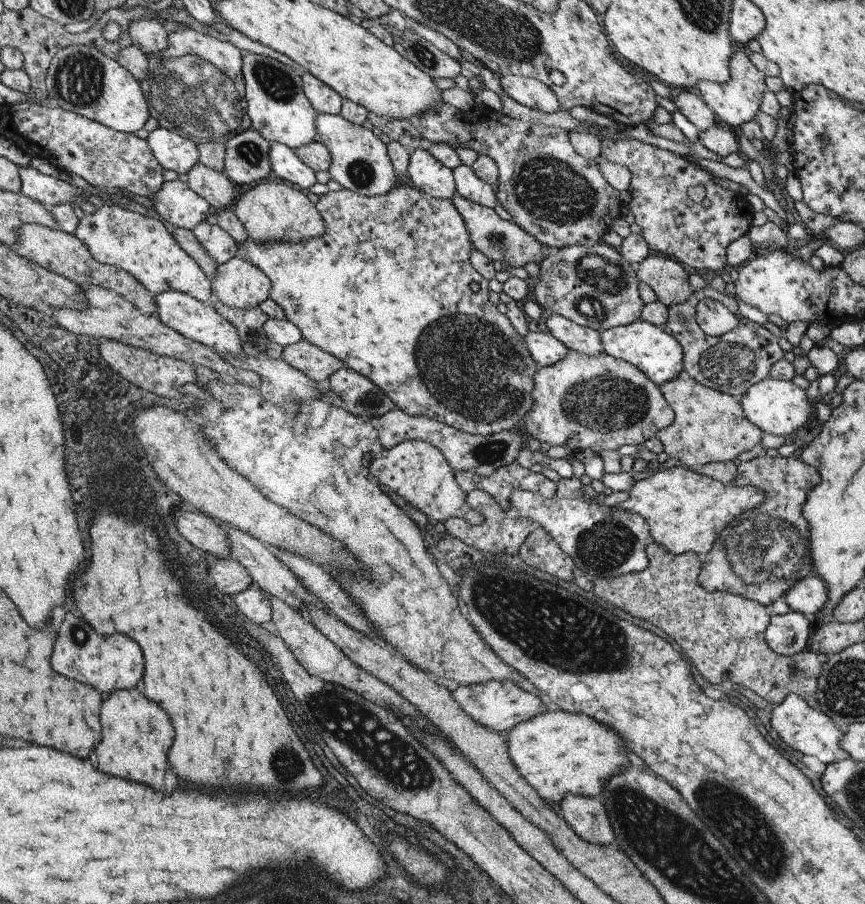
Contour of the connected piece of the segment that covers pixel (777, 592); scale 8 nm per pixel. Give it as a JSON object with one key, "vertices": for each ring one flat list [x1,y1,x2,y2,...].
{"vertices":[[797,453,788,457,768,455,740,463,737,466,736,476,730,484,737,487,757,486,765,490,766,500,755,509,742,513,721,532,712,550,703,558,698,577,699,583,708,592,728,591,758,601,770,608,772,603,780,596,784,596,795,582,813,573,813,564,809,553,809,526,802,516,802,509,808,498,809,490,813,489,820,481,821,476,818,469,806,464]]}

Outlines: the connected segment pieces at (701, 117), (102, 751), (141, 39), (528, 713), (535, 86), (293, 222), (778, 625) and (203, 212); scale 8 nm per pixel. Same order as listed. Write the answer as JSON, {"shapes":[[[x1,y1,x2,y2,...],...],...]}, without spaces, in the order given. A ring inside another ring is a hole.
{"shapes":[[[684,90,675,98,674,107,680,110,686,118,696,126,698,131,712,127,717,120,713,110,704,102,704,99,694,91]],[[138,688,116,690,102,702,100,719,102,742,94,750,98,770,144,782,148,786,158,786,158,790,162,790,168,770,168,750,174,740,174,726,164,708,148,700]],[[157,20,134,21,129,33,133,44,148,55,168,48,170,32]],[[511,680,460,685,452,692,452,696,462,707,462,710,465,710,466,714,469,714,478,724,499,733,512,730,517,724,529,721,540,713,548,712,544,697,538,697,523,690]],[[502,75,500,84,510,98,524,106,549,113,562,110,556,93,538,79,518,75]],[[273,177,256,183,233,207,236,216,246,227,249,239,258,245,301,243,327,233,325,220,320,219,319,210,308,200,308,196,302,194,300,189,296,190]],[[790,610,783,615,771,613,765,630,768,646,779,655,793,655,808,648,810,621,805,614]],[[179,179,166,181,158,194,151,195,152,204,158,216,174,229,193,230,206,220,210,206,196,194,187,182]]]}

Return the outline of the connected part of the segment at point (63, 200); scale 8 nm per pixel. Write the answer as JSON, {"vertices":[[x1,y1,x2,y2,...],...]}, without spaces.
{"vertices":[[19,167,21,178,21,192,35,201,49,207,58,204,71,204,79,219,84,217,84,211,80,207,85,191,73,186,66,181,42,174,34,167]]}

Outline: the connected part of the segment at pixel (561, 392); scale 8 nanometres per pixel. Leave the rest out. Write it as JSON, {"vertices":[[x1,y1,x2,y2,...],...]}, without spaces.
{"vertices":[[569,350,566,356,549,367,539,366,534,375,533,409,521,421,526,432,551,446,567,446,573,454,579,450,617,450,622,445,641,447,648,438,674,422,675,412,664,398,660,387,639,368,606,352,590,357]]}

